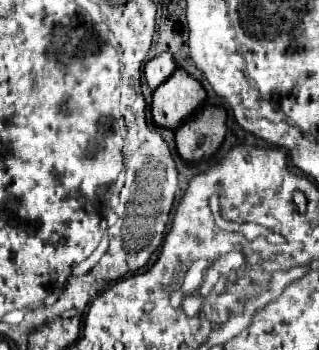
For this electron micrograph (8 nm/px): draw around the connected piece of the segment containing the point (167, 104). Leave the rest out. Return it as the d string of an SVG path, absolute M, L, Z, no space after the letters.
M175 68L175 72L155 88L151 112L157 126L175 130L203 104L205 90L201 82L183 68Z

